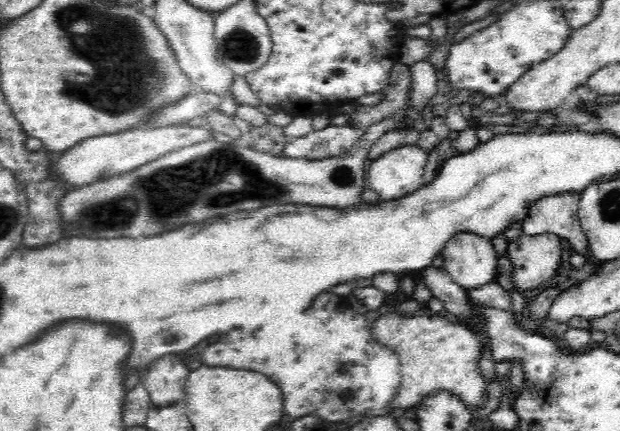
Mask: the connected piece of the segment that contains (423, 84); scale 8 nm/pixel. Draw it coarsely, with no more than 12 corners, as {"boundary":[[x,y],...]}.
{"boundary":[[428,59],[410,66],[408,107],[428,110],[437,92],[436,67]]}

